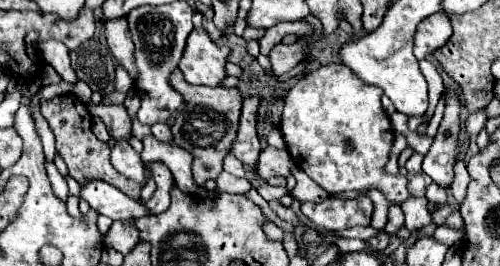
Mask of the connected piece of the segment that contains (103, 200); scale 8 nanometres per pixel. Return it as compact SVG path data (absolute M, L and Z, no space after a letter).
M91 179L82 187L81 198L98 214L108 216L113 221L136 220L148 215L146 207L142 207L138 201L99 179Z

